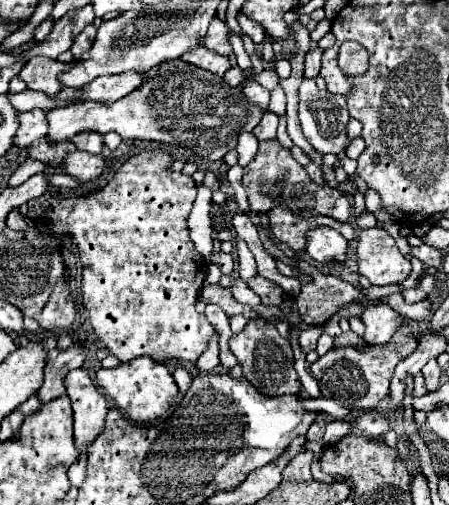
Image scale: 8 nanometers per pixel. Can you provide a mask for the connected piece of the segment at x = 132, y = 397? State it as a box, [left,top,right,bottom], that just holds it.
[95,357,177,423]

